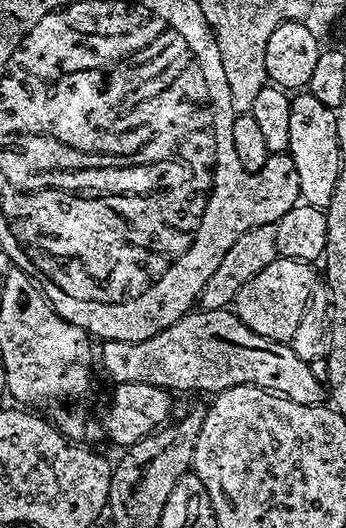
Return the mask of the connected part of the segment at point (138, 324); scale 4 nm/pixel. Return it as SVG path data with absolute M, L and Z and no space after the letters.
M223 255L218 257L185 257L177 265L199 265L199 267L173 267L168 271L165 279L145 295L145 299L137 299L137 303L125 303L125 307L105 307L95 303L95 321L89 321L89 334L98 340L118 339L124 343L131 341L143 341L179 321L184 315L194 310L195 304L200 300L203 285L207 285L207 277L219 269L219 261L223 261Z

